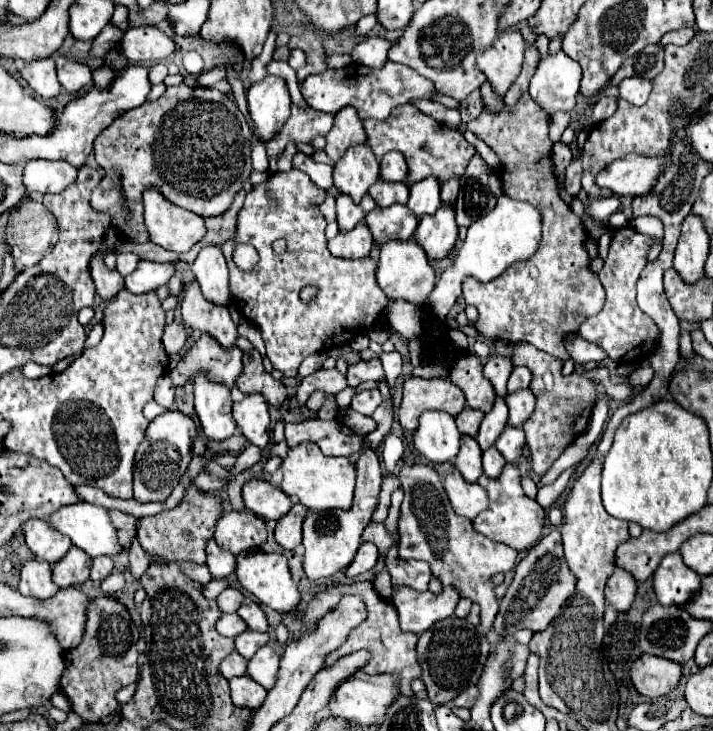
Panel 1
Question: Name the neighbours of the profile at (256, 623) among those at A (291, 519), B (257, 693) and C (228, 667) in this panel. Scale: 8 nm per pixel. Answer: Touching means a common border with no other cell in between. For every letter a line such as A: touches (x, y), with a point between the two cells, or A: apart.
A: apart
B: apart
C: apart

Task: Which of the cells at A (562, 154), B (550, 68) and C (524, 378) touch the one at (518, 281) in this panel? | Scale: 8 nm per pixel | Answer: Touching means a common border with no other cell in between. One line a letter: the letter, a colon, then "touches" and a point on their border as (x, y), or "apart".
A: touches (556, 178)
B: touches (538, 104)
C: apart

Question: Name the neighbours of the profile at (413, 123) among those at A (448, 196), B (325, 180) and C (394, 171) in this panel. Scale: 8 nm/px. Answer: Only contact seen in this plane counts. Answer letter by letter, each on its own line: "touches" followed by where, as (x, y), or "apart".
A: touches (449, 179)
B: apart
C: touches (402, 157)

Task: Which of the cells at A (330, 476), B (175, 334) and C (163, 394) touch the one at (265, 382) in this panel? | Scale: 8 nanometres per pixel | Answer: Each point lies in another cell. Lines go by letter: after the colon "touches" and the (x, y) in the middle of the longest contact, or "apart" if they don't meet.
A: apart
B: apart
C: apart

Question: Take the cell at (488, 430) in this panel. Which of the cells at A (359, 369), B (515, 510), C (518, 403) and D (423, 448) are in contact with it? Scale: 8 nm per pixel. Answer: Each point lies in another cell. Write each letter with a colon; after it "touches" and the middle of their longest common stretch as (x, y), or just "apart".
A: apart
B: apart
C: touches (508, 410)
D: apart

